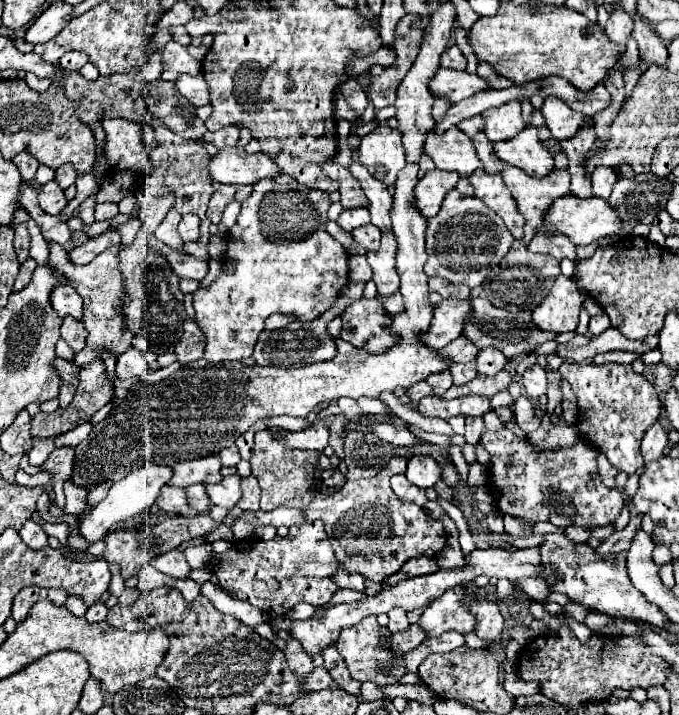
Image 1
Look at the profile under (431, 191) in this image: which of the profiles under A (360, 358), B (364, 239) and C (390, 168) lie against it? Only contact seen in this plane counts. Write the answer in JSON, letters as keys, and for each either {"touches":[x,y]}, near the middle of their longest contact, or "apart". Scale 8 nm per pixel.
{"A":{"touches":[414,202]},"B":"apart","C":"apart"}

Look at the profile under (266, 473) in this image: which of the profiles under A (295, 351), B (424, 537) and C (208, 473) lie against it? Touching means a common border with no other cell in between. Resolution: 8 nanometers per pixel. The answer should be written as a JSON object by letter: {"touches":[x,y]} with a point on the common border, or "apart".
{"A":"apart","B":{"touches":[288,506]},"C":"apart"}

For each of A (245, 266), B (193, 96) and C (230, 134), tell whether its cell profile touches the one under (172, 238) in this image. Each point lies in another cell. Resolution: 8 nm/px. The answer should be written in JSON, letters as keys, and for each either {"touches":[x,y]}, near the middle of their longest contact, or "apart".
{"A":"apart","B":"apart","C":"apart"}

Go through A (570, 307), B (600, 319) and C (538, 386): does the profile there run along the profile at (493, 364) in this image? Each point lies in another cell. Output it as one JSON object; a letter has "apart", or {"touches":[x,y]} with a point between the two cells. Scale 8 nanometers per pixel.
{"A":"apart","B":"apart","C":"apart"}

